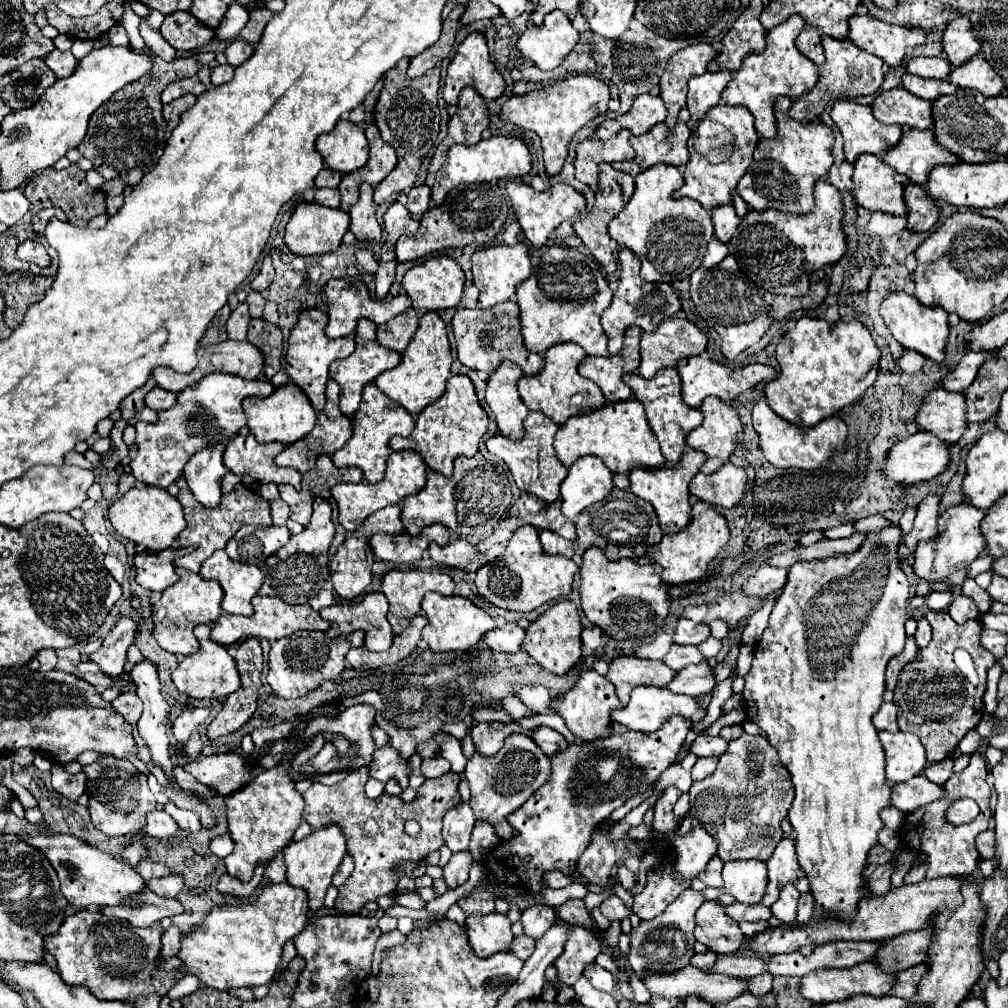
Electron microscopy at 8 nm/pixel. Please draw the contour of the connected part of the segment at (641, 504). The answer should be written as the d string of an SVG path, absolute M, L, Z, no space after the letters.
M614 487L604 501L590 505L588 509L584 509L584 513L580 513L578 539L572 543L572 547L570 547L570 541L566 541L564 537L560 537L552 531L542 531L540 543L548 555L564 555L568 559L574 559L576 555L582 555L588 547L600 547L600 549L604 549L608 559L618 561L618 559L626 559L626 557L628 559L642 557L648 551L648 547L654 547L662 541L662 535L664 533L658 525L654 507L648 501L636 497L634 493L620 491Z

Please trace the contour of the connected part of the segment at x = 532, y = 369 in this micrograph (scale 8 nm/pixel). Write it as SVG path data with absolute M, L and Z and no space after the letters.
M504 301L490 309L458 309L452 317L452 331L458 345L458 361L468 369L490 375L504 359L520 365L524 375L536 375L544 367L544 359L524 347L520 333L520 311L514 301Z

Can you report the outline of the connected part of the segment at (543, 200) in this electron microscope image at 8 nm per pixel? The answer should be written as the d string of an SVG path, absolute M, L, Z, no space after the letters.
M508 181L506 183L506 191L510 195L516 219L524 231L524 235L528 237L528 241L534 247L542 247L548 241L548 235L566 219L570 217L578 217L584 207L586 207L586 199L582 193L578 193L574 187L570 185L554 185L542 193L534 191L530 185L522 183L522 181Z

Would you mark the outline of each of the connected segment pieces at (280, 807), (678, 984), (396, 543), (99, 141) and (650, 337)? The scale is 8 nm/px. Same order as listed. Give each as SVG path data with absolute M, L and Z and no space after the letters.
M282 767L262 771L256 779L244 785L240 791L226 799L228 829L234 839L234 851L224 859L226 869L232 877L248 883L256 865L268 865L294 837L296 827L302 821L304 801L296 791L294 781Z
M686 965L686 969L680 969L678 973L644 973L644 977L642 977L642 983L646 985L646 989L652 995L660 995L660 997L668 997L668 999L672 999L672 997L680 997L680 999L698 997L710 1005L722 1005L722 1003L728 1003L728 1001L740 997L742 993L748 991L750 981L752 979L736 981L736 977L708 973L708 971L702 971L702 969L692 967L692 965Z
M428 525L428 529L424 529L416 537L408 533L400 535L378 533L370 539L370 547L378 559L400 565L420 561L422 553L428 549L432 541L438 545L446 545L450 541L450 531L444 525Z
M152 53L154 67L138 81L126 85L112 99L102 103L90 117L88 133L78 145L78 151L92 161L94 169L106 179L122 179L126 187L134 187L146 171L150 171L164 153L166 121L162 119L162 89L176 81L196 75L200 69L200 57L196 53L182 53L172 63L158 59Z
M670 317L654 333L642 333L642 341L640 341L642 363L638 367L638 373L644 379L650 379L652 375L656 375L656 371L660 371L664 367L676 367L680 359L700 355L706 349L706 345L708 345L708 337L692 321Z

